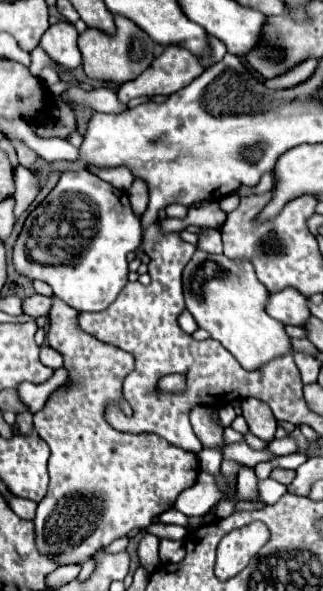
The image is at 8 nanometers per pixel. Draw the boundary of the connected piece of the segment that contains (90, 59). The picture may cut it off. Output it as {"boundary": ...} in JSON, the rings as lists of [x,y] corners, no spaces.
{"boundary":[[[115,16],[115,34],[105,34],[97,28],[87,28],[83,34],[79,34],[79,50],[83,54],[83,68],[89,78],[97,80],[113,80],[113,82],[129,82],[141,76],[145,68],[153,62],[153,46],[155,42],[151,36],[147,36],[145,30],[141,30],[135,22],[131,22],[125,16]]]}

